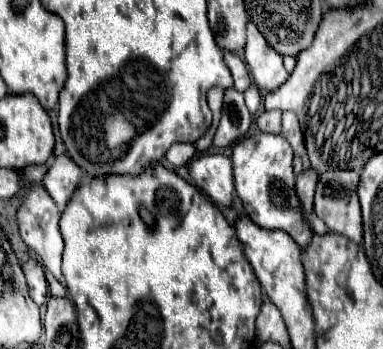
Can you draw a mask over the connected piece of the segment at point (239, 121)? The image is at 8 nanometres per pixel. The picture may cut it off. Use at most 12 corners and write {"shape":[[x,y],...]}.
{"shape":[[226,89],[214,145],[222,149],[246,135],[252,115],[244,93]]}

